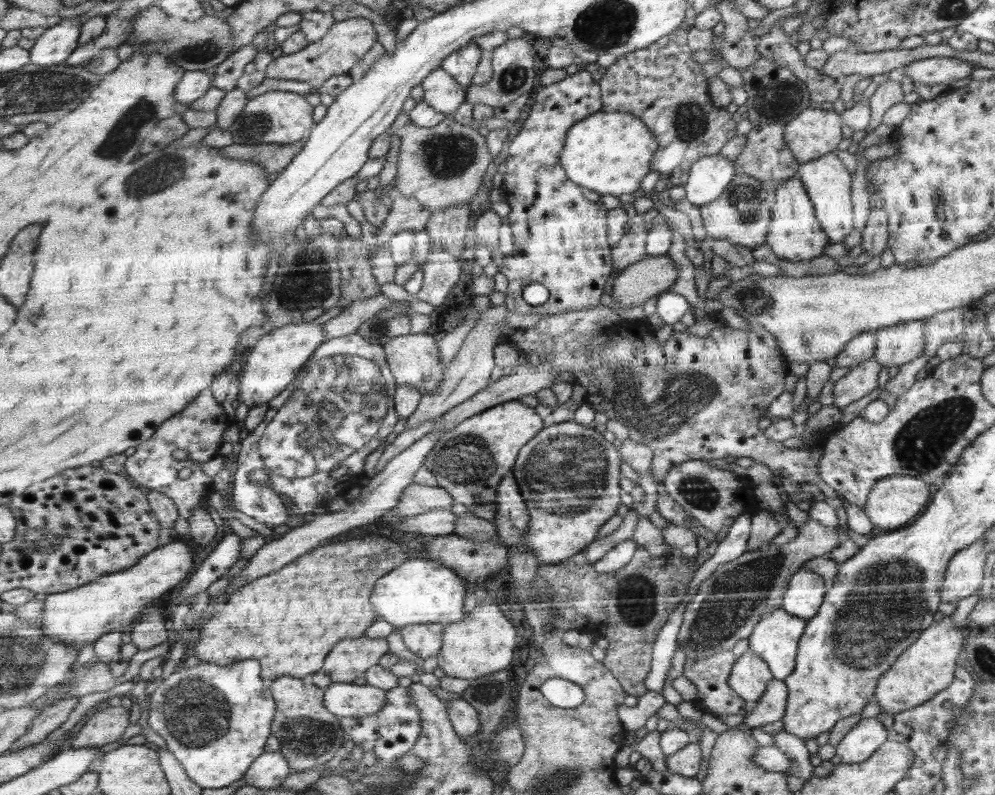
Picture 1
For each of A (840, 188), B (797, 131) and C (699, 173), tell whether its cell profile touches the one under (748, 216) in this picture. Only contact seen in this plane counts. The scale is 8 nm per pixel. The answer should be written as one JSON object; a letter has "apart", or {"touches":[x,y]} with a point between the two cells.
{"A":"apart","B":"apart","C":{"touches":[719,195]}}

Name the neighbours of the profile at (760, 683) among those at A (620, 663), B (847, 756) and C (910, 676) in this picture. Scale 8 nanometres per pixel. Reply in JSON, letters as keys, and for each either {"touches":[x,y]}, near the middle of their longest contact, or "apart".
{"A":"apart","B":"apart","C":"apart"}

